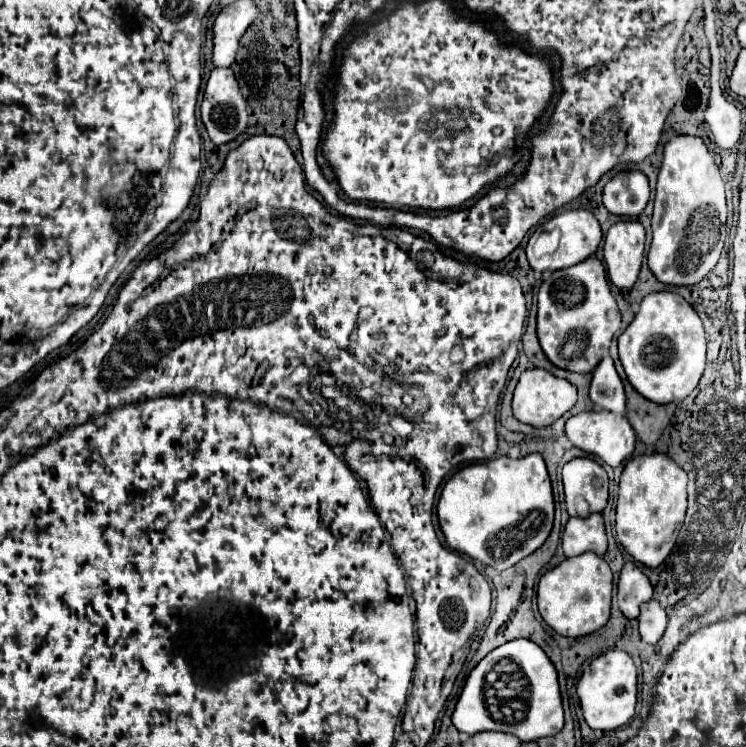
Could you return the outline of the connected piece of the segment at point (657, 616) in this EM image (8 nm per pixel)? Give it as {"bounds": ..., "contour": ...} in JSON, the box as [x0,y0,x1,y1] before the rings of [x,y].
{"bounds":[637,601,667,645],"contour":[[[649,601],[647,605],[641,605],[641,615],[637,617],[639,621],[639,635],[645,643],[655,645],[665,631],[667,625],[667,615],[661,609],[661,605],[657,601]]]}

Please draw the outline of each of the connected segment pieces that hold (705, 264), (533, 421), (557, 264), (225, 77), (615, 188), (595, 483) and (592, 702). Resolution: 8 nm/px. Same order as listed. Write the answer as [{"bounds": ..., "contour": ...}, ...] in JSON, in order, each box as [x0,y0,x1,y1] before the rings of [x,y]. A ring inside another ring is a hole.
[{"bounds":[647,137,727,287],"contour":[[[671,137],[663,151],[663,165],[657,179],[655,209],[651,219],[653,241],[647,265],[657,281],[675,287],[693,287],[717,265],[727,241],[725,185],[719,167],[699,137]]]},{"bounds":[513,369,577,427],"contour":[[[527,369],[523,371],[513,393],[513,415],[517,421],[527,423],[531,427],[547,427],[547,425],[553,425],[567,411],[571,411],[575,403],[577,403],[575,385],[571,385],[565,379],[553,377],[545,369]]]},{"bounds":[527,209,601,273],"contour":[[[583,209],[563,211],[563,213],[559,213],[559,215],[545,221],[537,231],[534,246],[533,243],[527,245],[527,261],[529,261],[531,269],[539,271],[539,273],[557,271],[557,269],[577,265],[577,263],[589,259],[597,251],[597,247],[601,243],[599,221],[595,219],[593,213],[583,211]]]},{"bounds":[201,67,247,145],"contour":[[[229,67],[211,71],[211,75],[207,79],[203,103],[201,103],[201,119],[205,123],[209,139],[215,145],[231,143],[233,139],[237,139],[245,131],[245,127],[247,127],[247,105],[245,105],[245,99],[241,97],[241,93],[239,93],[239,85],[237,85],[235,75]]]},{"bounds":[603,171,649,219],"contour":[[[621,171],[603,189],[603,205],[609,213],[635,219],[649,201],[649,181],[641,171]]]},{"bounds":[563,457,607,517],"contour":[[[589,457],[571,459],[563,467],[565,505],[571,517],[583,517],[581,501],[587,503],[587,513],[601,513],[607,505],[607,473]]]},{"bounds":[577,649,637,731],"contour":[[[617,649],[593,659],[577,683],[577,697],[583,717],[591,729],[611,731],[625,725],[633,717],[637,703],[637,669],[633,659],[625,651]]]}]

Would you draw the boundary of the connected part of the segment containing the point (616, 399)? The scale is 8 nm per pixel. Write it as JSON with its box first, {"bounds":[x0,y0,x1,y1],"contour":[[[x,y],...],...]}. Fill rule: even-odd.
{"bounds":[591,355,625,413],"contour":[[[607,355],[593,371],[591,401],[613,413],[625,413],[625,391],[615,371],[613,359]]]}

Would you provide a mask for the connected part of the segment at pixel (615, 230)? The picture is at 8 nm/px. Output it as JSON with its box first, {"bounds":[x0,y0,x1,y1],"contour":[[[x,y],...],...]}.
{"bounds":[605,221,645,289],"contour":[[[637,221],[615,223],[605,237],[605,267],[609,281],[619,289],[631,289],[639,277],[645,249],[645,229]]]}

